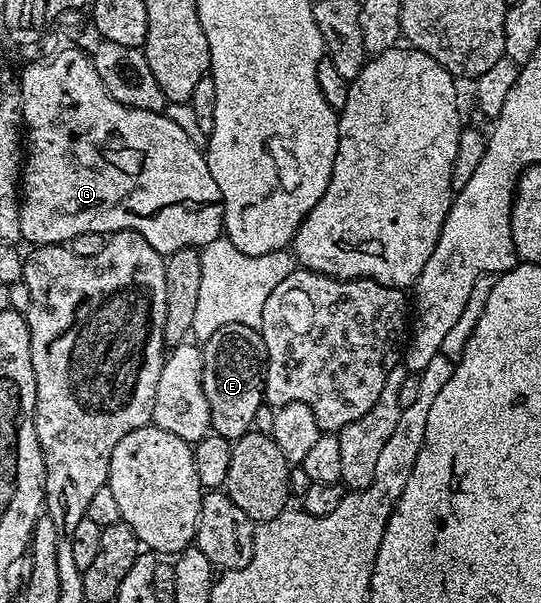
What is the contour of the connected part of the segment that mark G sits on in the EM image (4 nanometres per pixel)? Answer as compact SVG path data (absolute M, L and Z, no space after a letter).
M76 47L65 51L61 55L44 60L44 65L31 65L19 77L19 90L23 93L23 123L25 126L25 164L21 169L21 200L19 202L19 222L21 223L21 231L23 232L22 240L24 242L31 241L32 246L37 245L61 245L70 243L75 236L85 235L87 232L99 232L106 235L116 233L119 229L132 229L141 235L145 235L149 247L153 247L158 253L164 255L177 251L178 249L186 249L188 247L202 247L213 243L223 233L223 202L221 201L221 191L217 187L217 179L213 179L213 171L209 171L209 163L207 162L204 150L193 143L193 139L189 139L189 135L185 135L185 131L181 131L181 127L177 127L177 123L173 123L173 119L167 117L166 112L154 113L153 111L141 111L140 109L130 109L121 103L117 103L117 99L113 99L109 95L109 91L105 87L105 83L101 83L101 75L97 75L97 67L91 61L90 56L81 51L82 48Z

